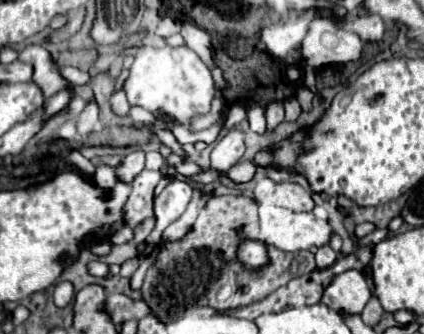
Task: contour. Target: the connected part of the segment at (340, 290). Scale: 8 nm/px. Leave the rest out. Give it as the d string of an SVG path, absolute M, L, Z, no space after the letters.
M347 270L333 276L331 284L321 296L321 304L343 314L361 314L369 296L371 292L365 282L365 276L357 270Z

